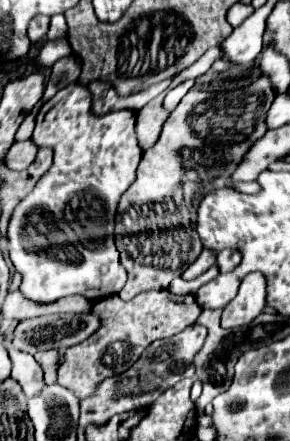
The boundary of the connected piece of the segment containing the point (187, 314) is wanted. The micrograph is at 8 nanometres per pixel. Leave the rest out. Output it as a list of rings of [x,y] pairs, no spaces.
[[[150,290],[140,292],[128,302],[120,300],[118,296],[104,298],[102,302],[94,304],[94,312],[102,316],[102,328],[88,340],[70,346],[58,368],[58,384],[76,392],[80,398],[92,396],[102,380],[126,372],[134,364],[134,358],[140,358],[144,348],[148,348],[154,340],[168,338],[192,326],[202,308],[192,294],[174,296],[168,290]]]

